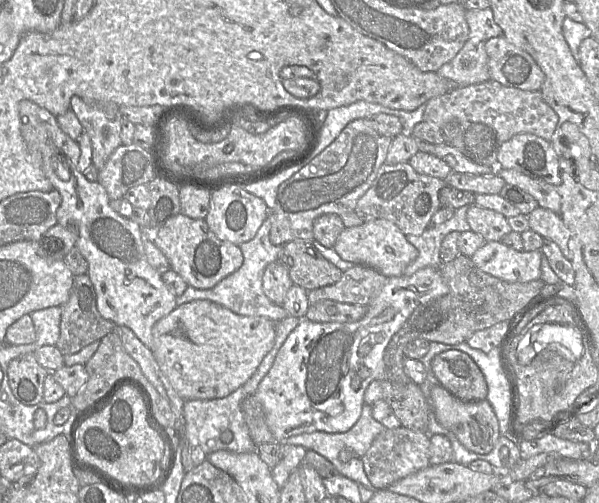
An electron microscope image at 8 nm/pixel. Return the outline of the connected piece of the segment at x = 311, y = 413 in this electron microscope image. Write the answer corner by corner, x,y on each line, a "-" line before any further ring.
425,267
410,276
389,278
380,293
368,304
367,313
359,321
319,323
302,319
288,335
273,366
253,394
263,407
266,424
275,441
284,443
291,436
316,431
349,431
361,416
368,386
372,381
379,380
384,373
384,352
392,337
419,306
447,292
448,286
439,268

